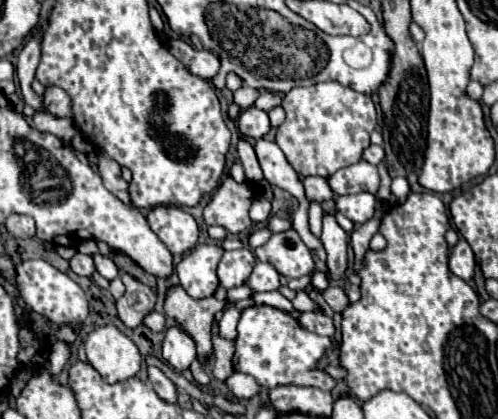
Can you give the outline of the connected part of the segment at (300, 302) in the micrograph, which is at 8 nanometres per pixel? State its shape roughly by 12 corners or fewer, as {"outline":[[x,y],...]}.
{"outline":[[300,291],[292,299],[298,311],[314,311],[316,303]]}

